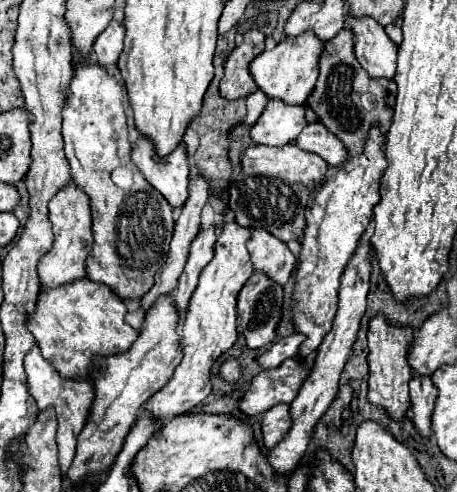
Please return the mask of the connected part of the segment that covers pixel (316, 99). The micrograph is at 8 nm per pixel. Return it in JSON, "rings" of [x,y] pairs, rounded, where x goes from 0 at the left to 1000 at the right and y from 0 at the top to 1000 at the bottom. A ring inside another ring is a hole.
{"rings":[[[759,53],[729,81],[707,89],[707,106],[698,118],[698,159],[681,195],[672,199],[672,215],[694,232],[698,248],[716,256],[724,272],[733,272],[755,293],[764,317],[786,317],[794,309],[794,293],[812,252],[829,248],[838,268],[851,264],[860,240],[860,211],[864,211],[860,167],[842,159],[816,163],[803,154],[803,146],[777,122],[772,69]]]}

